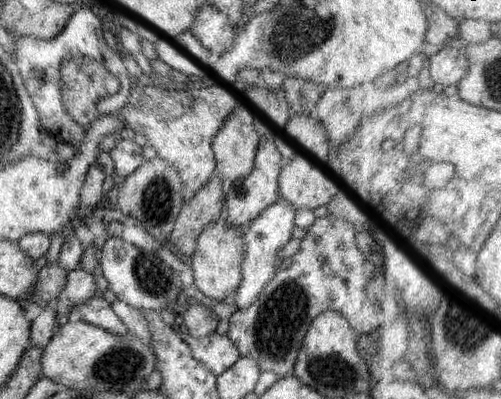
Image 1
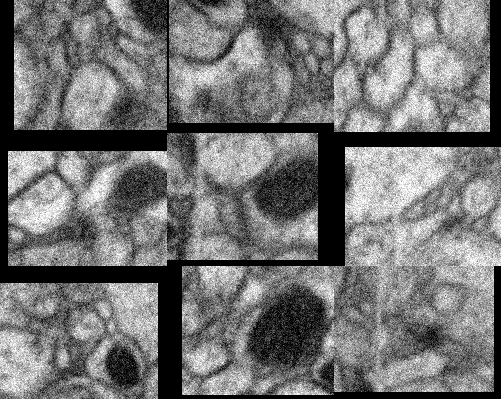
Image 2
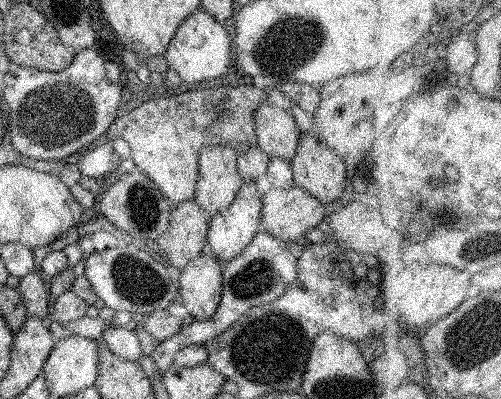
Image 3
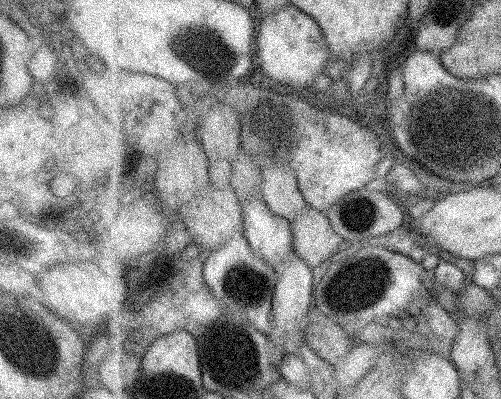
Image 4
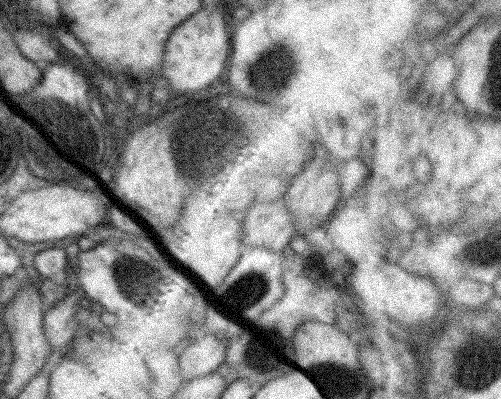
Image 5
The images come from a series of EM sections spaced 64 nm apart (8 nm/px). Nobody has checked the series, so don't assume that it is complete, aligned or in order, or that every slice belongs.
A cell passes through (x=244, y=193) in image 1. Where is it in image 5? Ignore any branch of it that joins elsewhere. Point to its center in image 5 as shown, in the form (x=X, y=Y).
(x=214, y=253)

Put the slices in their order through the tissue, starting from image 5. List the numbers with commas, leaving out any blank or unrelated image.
5, 4, 3, 2, 1

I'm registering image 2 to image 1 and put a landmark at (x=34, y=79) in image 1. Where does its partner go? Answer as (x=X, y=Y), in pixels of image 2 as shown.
(x=198, y=105)

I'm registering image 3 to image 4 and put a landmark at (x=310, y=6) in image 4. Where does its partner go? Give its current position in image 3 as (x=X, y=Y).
(x=184, y=8)

